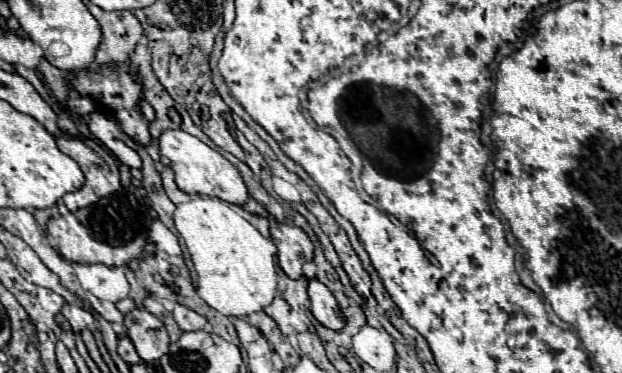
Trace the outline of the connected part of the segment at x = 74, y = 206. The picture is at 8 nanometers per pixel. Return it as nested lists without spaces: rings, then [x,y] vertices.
[[[58,136],[56,142],[58,142],[58,148],[60,148],[66,156],[70,156],[72,160],[78,162],[78,166],[82,168],[82,172],[84,172],[84,176],[86,176],[86,182],[84,182],[82,188],[78,188],[76,192],[66,194],[66,196],[62,198],[70,212],[76,212],[78,208],[90,206],[90,204],[98,202],[98,200],[104,198],[104,196],[110,196],[114,190],[120,188],[120,172],[118,172],[118,163],[116,159],[107,152],[107,150],[102,150],[98,144],[90,144],[90,142],[82,140],[82,138],[70,138],[70,136]]]

